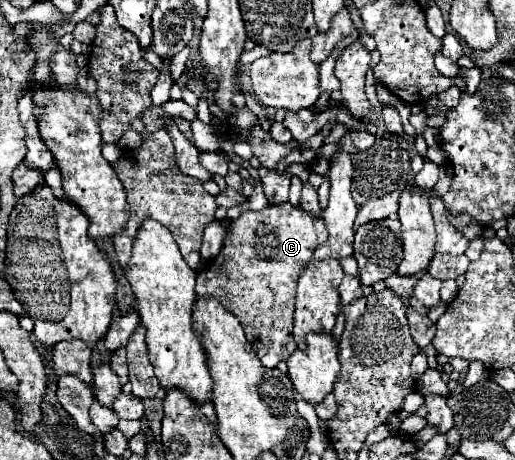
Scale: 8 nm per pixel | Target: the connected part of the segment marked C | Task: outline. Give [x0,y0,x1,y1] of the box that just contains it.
[196,201,328,367]

